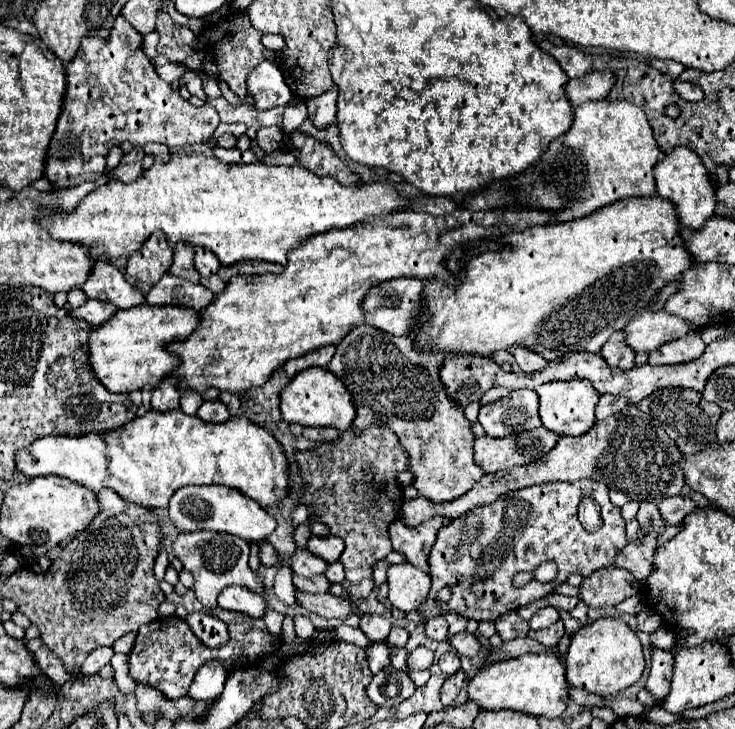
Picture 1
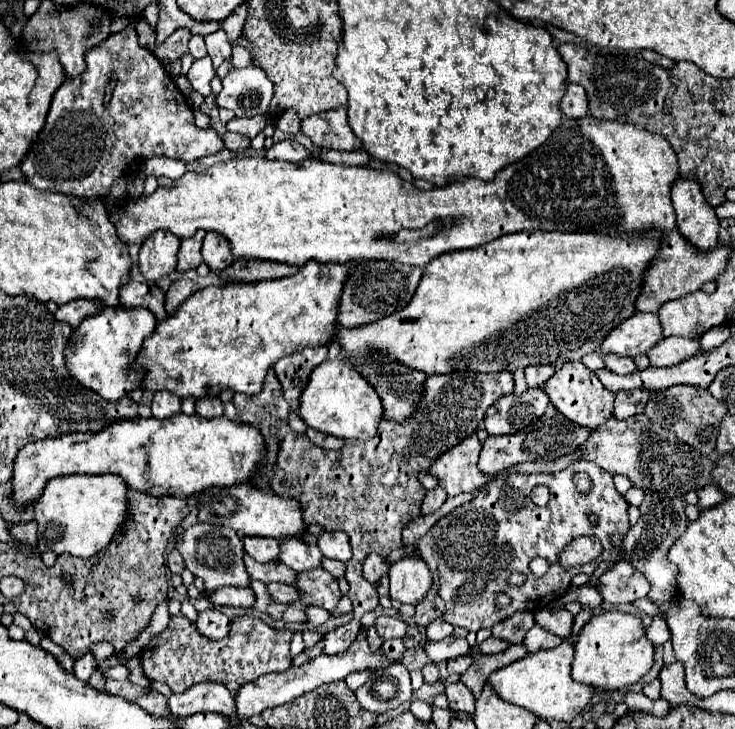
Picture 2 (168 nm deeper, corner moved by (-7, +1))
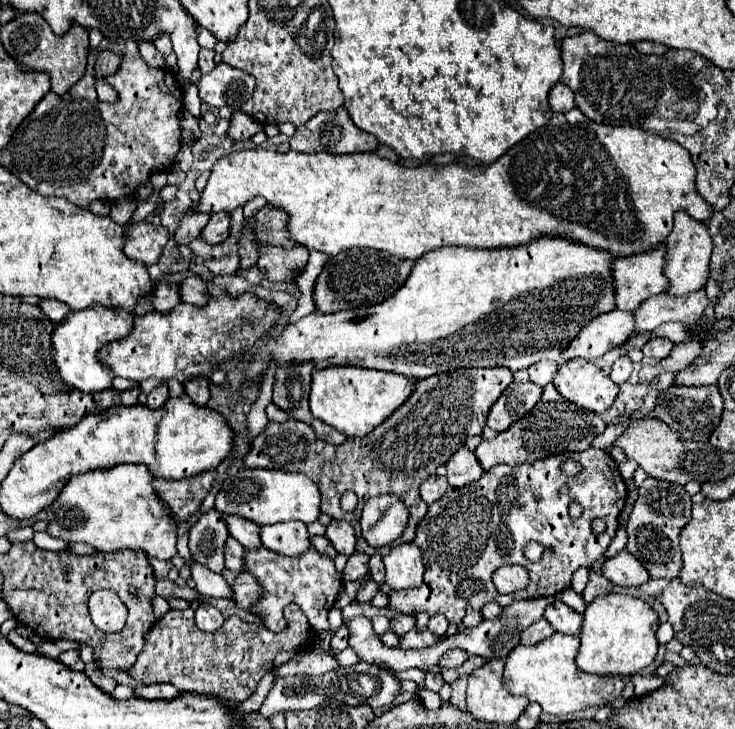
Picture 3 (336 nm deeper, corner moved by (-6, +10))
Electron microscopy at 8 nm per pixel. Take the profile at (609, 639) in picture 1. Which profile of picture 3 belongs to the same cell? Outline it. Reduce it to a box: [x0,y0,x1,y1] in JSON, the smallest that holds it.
[576,594,658,676]

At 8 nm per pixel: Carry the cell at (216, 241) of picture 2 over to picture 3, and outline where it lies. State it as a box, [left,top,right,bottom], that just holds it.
[202,214,230,244]

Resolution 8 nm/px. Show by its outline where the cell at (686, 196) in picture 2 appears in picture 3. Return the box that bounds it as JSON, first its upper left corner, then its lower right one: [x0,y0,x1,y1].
[664,210,712,296]

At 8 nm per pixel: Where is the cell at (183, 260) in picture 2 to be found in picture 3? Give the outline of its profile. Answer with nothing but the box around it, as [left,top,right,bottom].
[174,214,208,244]

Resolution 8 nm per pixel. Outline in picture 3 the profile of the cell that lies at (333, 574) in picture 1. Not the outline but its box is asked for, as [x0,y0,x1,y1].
[310,536,338,558]

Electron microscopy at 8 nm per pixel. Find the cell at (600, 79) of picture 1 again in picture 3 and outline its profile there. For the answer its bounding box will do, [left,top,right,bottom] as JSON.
[548,82,576,112]

